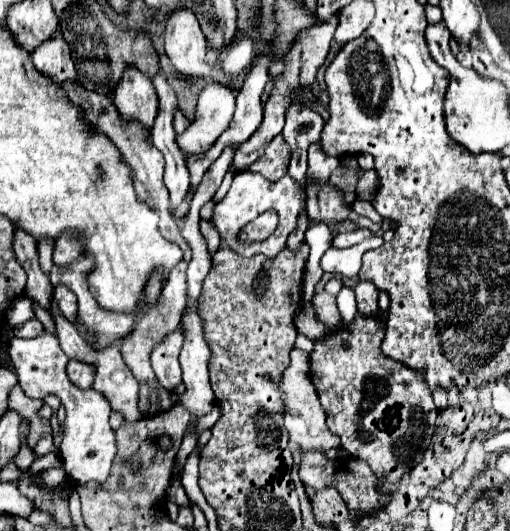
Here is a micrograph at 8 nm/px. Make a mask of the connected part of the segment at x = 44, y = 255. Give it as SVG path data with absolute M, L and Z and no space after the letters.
M40 238L38 240L40 268L42 268L44 274L50 274L50 270L52 270L52 250L54 250L54 242L50 238Z

